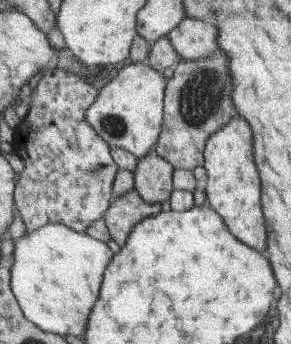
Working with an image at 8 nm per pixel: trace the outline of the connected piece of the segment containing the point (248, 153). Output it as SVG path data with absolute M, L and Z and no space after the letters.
M234 118L213 136L209 137L205 149L204 168L207 178L204 182L206 198L213 210L217 210L231 234L263 254L267 250L267 228L261 208L261 174L257 170L253 152L253 130L243 118Z

